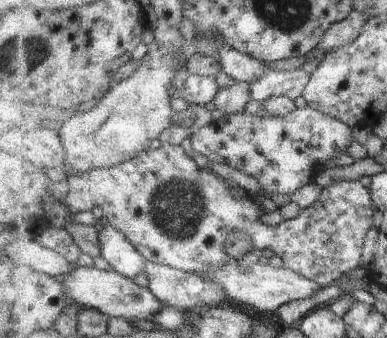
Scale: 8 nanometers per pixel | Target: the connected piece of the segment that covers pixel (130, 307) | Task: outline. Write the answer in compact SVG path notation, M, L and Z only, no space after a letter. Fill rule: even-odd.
M92 266L77 267L75 270L62 277L65 291L71 302L77 304L80 309L87 308L98 310L109 318L125 319L128 321L150 320L165 306L150 287L141 287L132 279L119 274L115 269L102 270Z

